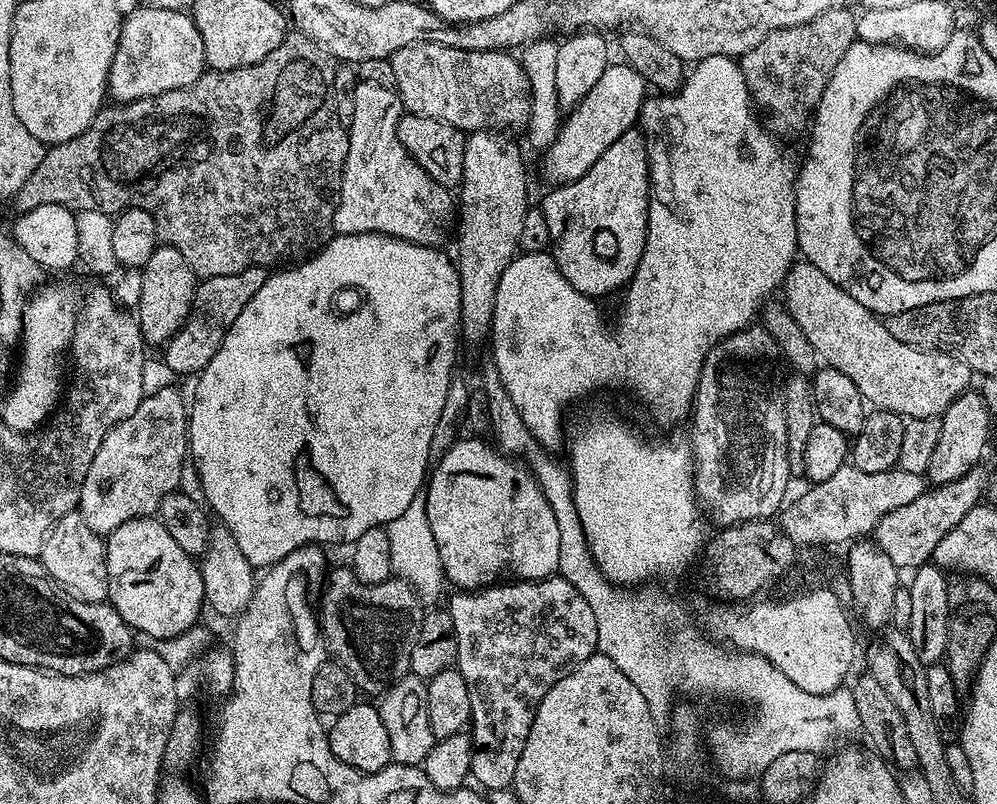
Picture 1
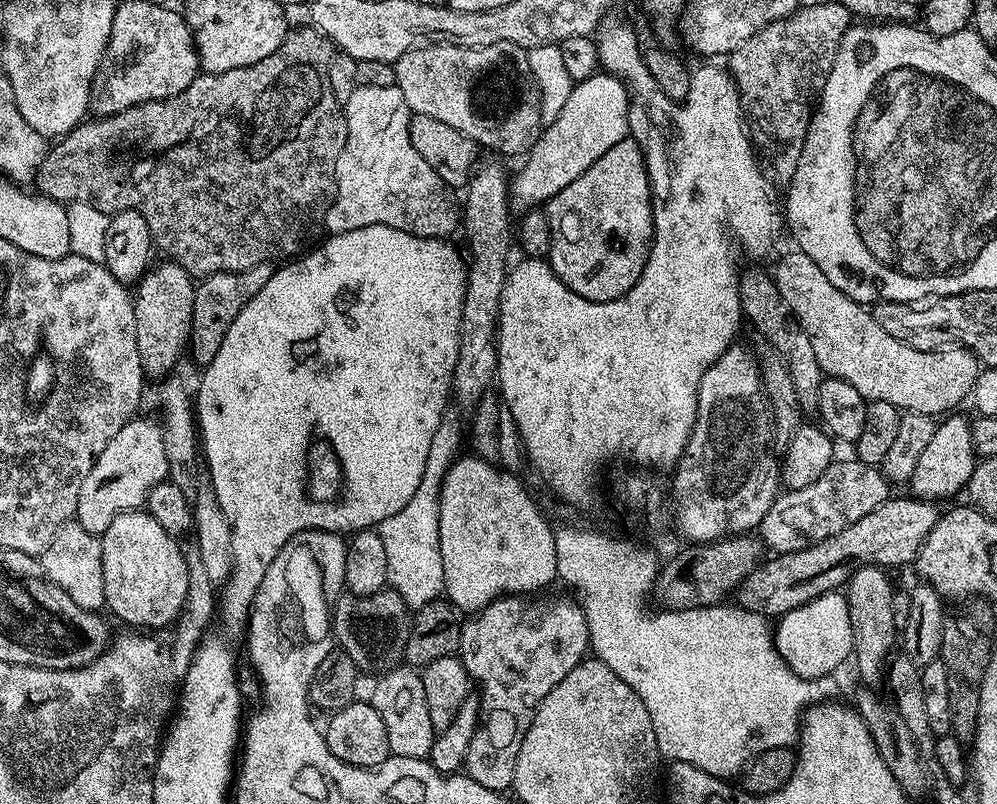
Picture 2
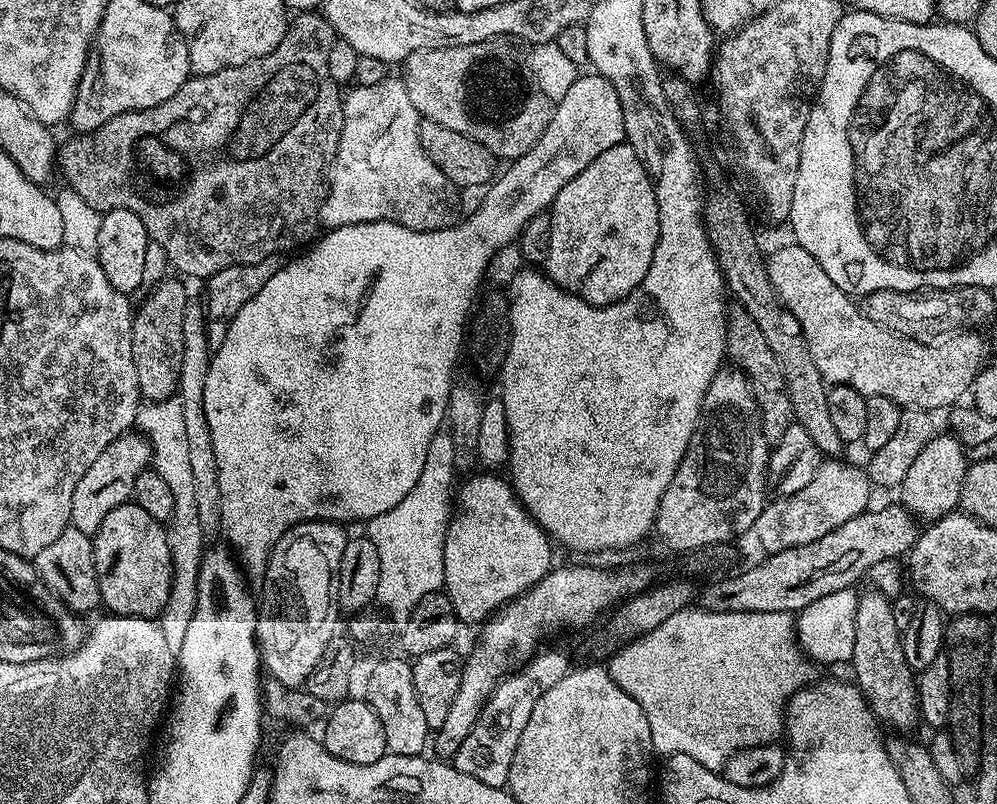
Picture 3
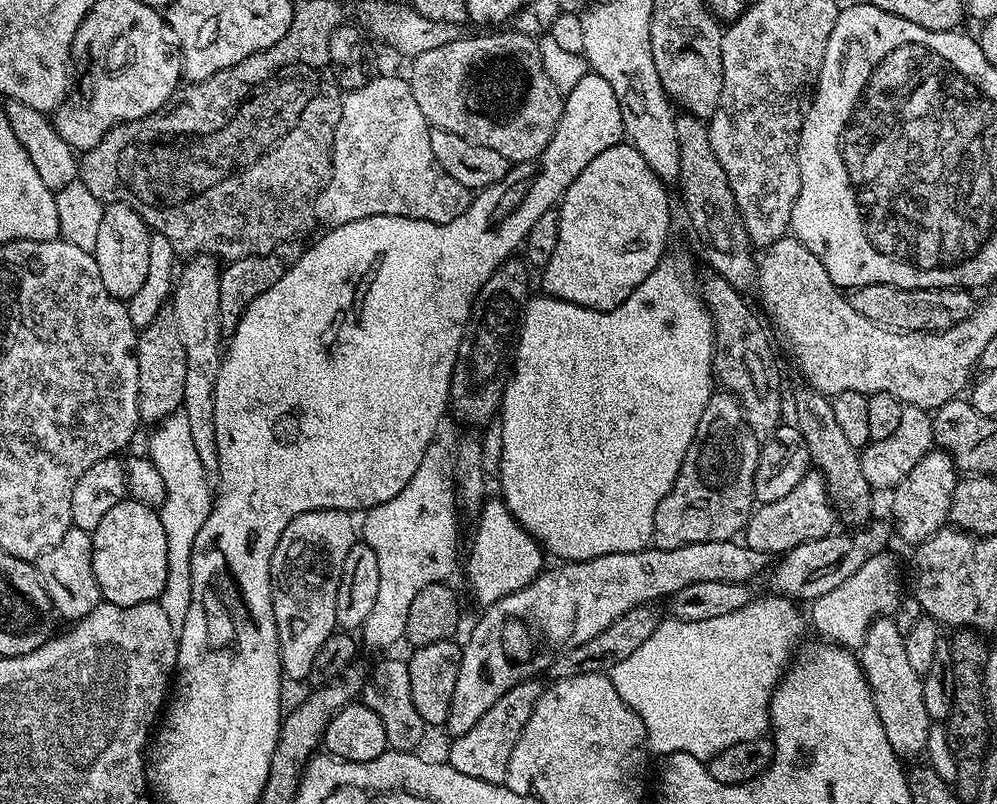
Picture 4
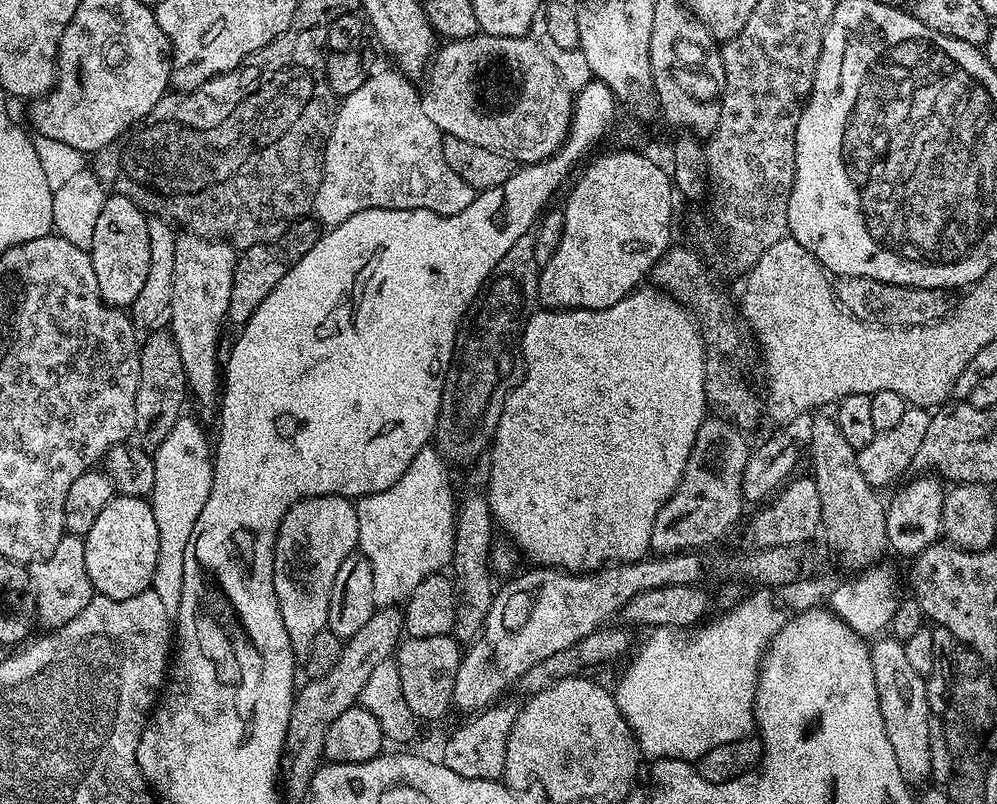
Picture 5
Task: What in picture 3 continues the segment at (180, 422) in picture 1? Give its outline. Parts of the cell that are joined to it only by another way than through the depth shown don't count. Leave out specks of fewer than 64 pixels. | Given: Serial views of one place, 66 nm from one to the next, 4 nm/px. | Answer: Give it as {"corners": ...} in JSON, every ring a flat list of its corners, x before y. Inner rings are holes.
{"corners":[[125,434,110,442,102,454,82,474,82,482,74,486,74,498,70,502,70,524,71,527,82,530,90,537,96,535,98,526,102,526,102,518,110,514,118,506,129,503,133,499,136,483,142,473,149,471,152,462,152,445,148,443,143,435]]}

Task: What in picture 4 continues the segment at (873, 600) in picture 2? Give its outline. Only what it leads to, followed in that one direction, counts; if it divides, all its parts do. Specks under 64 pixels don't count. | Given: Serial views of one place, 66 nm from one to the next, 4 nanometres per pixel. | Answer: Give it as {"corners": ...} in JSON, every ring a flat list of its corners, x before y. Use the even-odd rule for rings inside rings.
{"corners":[[877,618,873,622,864,644,858,649,858,659,890,746,901,758,916,756,919,752,921,755,927,749,933,720,926,714,926,702,922,702,921,673,916,672,906,658,904,633,898,630,895,619]]}

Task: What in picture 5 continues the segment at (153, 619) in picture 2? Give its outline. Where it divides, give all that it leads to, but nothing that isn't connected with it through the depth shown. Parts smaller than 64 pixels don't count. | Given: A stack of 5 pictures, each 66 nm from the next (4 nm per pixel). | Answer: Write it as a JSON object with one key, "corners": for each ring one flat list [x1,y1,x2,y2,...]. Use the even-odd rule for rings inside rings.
{"corners":[[113,495,82,539,86,550,86,574,90,574,90,582,99,595,121,600,151,589,154,570,158,566,158,522,154,522,154,510,145,497]]}

